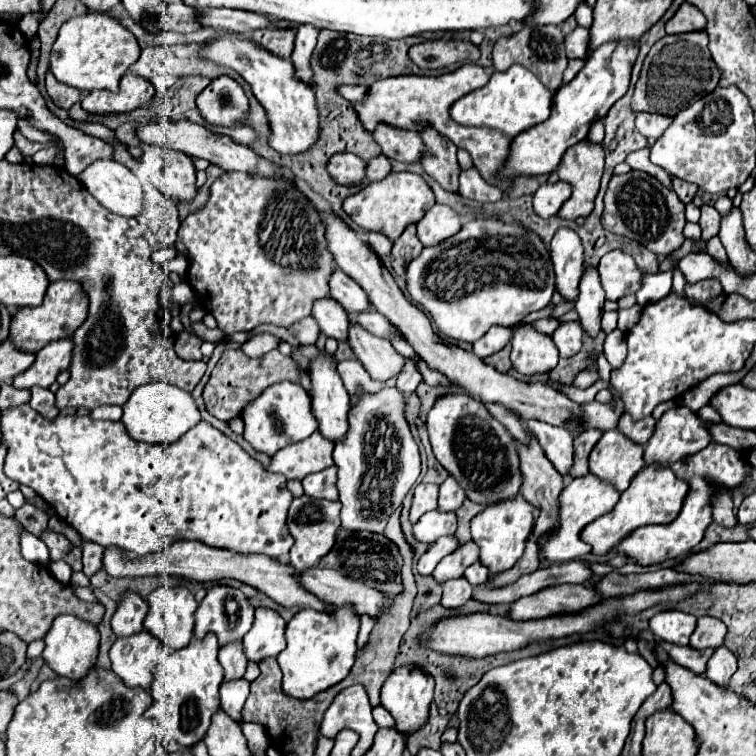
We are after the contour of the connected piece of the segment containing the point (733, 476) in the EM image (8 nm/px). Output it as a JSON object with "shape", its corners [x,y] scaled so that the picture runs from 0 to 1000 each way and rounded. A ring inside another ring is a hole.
{"shape":[[[940,585],[925,601],[917,601],[914,606],[906,606],[903,611],[890,614],[888,622],[911,640],[911,653],[906,659],[901,680],[888,693],[848,696],[848,698],[837,701],[837,706],[832,706],[827,712],[827,717],[821,722],[816,722],[816,730],[827,733],[829,738],[835,738],[837,743],[843,743],[848,749],[874,746],[880,741],[898,738],[898,735],[909,733],[914,725],[919,725],[927,717],[933,698],[940,693],[940,653],[946,648],[946,640],[954,640],[967,648],[967,646],[983,640],[983,635],[988,630],[988,619],[991,619],[991,614],[985,611],[983,598],[967,595],[964,590],[956,590],[948,585]],[[938,632],[946,635],[946,640],[940,640]]]}

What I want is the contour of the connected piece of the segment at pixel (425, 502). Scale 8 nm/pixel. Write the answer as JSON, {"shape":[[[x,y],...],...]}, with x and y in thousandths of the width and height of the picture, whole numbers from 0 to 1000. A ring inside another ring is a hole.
{"shape":[[[552,640],[549,651],[546,651],[546,667],[541,675],[541,688],[544,693],[549,693],[562,677],[575,675],[578,672],[578,640]]]}

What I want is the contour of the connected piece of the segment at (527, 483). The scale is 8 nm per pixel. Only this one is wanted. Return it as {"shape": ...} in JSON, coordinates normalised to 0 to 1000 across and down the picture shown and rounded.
{"shape":[[[705,582],[702,590],[689,590],[684,585],[684,593],[687,593],[689,624],[692,624],[689,653],[700,667],[713,672],[713,677],[716,677],[705,696],[705,712],[713,717],[713,712],[718,712],[718,706],[724,706],[724,701],[734,701],[734,685],[739,685],[739,648],[745,648],[745,630],[729,616],[729,611],[718,601],[710,582]]]}

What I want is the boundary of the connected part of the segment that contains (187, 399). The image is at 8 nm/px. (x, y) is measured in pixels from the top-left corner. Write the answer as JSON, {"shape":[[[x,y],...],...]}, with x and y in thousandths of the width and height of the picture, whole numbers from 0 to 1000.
{"shape":[[[200,505],[179,513],[171,529],[163,534],[163,550],[160,550],[160,558],[168,566],[168,574],[176,582],[194,585],[194,587],[226,587],[237,582],[263,556],[266,556],[266,548],[258,537],[255,524],[218,505]]]}

